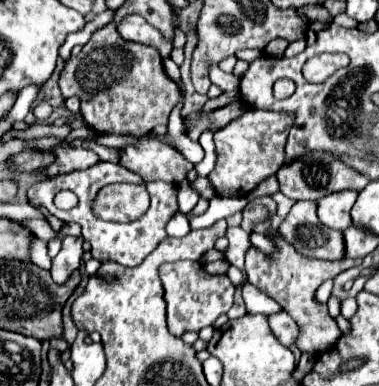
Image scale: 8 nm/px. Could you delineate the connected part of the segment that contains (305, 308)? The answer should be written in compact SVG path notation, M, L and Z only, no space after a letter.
M272 232L270 238L274 240L274 244L278 248L272 256L262 254L254 246L246 252L248 282L254 284L256 288L260 288L262 292L266 292L268 296L272 296L276 302L280 302L280 306L296 320L296 324L300 326L300 336L298 336L296 344L302 352L322 354L324 350L328 350L328 346L336 344L336 338L340 338L342 332L340 332L336 320L330 316L327 305L318 304L314 300L314 292L322 282L336 278L340 272L344 272L352 266L358 266L362 260L344 258L336 261L312 260L312 258L304 258L302 254L298 254L294 250L294 246L280 240L276 236L276 232Z

